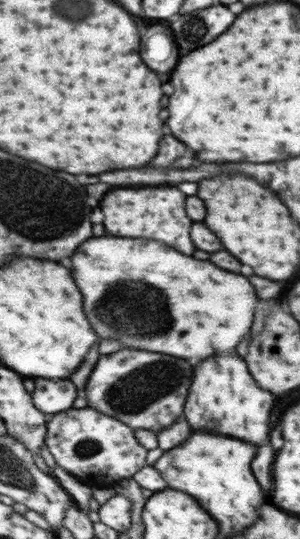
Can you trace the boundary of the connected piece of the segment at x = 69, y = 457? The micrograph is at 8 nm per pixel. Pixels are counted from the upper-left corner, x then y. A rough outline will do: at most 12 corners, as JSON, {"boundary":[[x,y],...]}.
{"boundary":[[85,406],[54,414],[46,446],[88,487],[134,476],[135,431]]}

